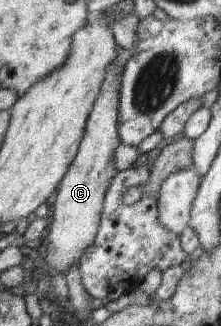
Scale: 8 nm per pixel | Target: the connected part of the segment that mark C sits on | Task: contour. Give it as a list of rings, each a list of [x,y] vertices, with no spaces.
[[[111,64],[107,69],[105,81],[101,85],[101,93],[89,113],[85,133],[79,145],[79,151],[73,163],[61,180],[52,206],[51,220],[47,239],[47,256],[45,261],[49,267],[50,275],[65,274],[70,267],[79,261],[85,249],[93,243],[105,192],[109,189],[111,181],[118,174],[115,168],[115,149],[119,147],[120,139],[117,135],[117,119],[119,117],[119,89],[121,89],[121,75],[123,67]]]

